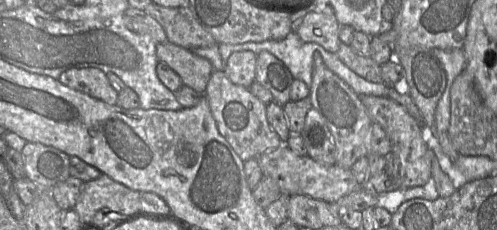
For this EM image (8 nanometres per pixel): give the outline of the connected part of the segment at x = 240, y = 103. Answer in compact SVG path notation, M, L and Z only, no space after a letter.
M223 70L213 71L204 95L220 134L244 162L284 144L267 120L267 104L254 96L249 88L234 84Z

